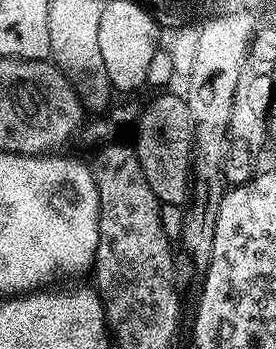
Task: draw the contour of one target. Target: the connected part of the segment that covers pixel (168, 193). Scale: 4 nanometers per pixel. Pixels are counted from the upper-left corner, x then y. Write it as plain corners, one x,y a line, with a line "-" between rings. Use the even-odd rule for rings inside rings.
183,95
160,96
152,105
143,109
134,147
138,154
138,162
142,162
142,170
150,182
150,190
159,198
161,205
182,204
187,205
190,200
188,187
194,183
194,141
191,112
188,109
188,101

